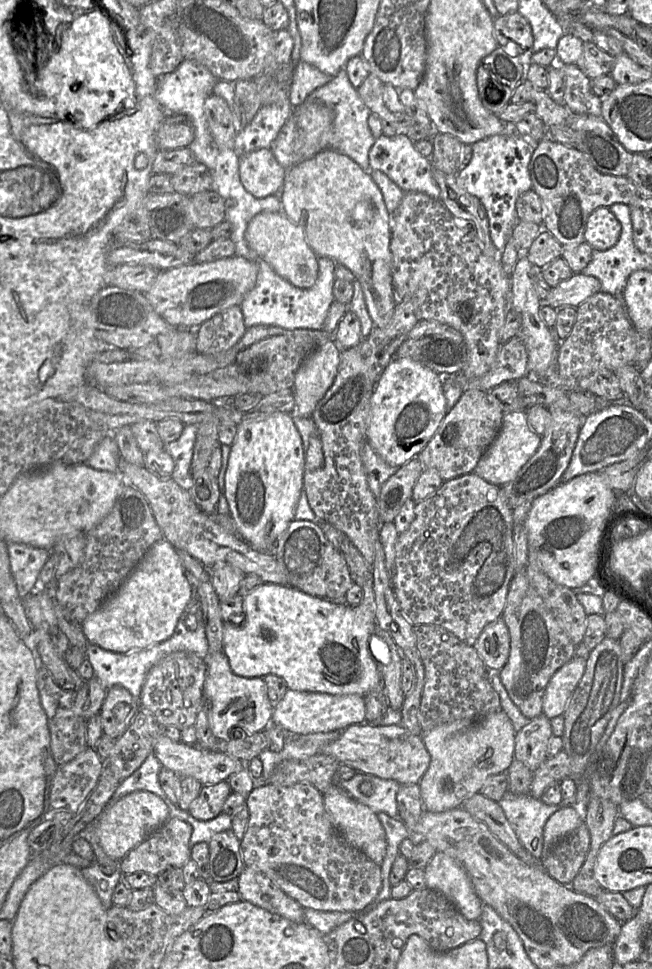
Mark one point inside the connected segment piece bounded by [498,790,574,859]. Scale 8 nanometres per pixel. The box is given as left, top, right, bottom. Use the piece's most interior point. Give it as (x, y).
(527, 815)

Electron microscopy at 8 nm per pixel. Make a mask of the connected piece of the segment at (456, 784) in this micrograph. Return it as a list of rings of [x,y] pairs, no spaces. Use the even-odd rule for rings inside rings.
[[[500,709],[480,720],[470,724],[468,722],[454,722],[434,727],[421,734],[431,761],[429,768],[422,776],[419,784],[424,810],[434,813],[461,808],[462,803],[478,793],[489,776],[508,771],[514,758],[515,730],[506,712]]]

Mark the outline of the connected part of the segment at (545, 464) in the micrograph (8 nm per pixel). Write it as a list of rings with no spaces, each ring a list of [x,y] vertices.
[[[556,407],[546,408],[551,415],[550,423],[541,435],[539,448],[516,477],[502,486],[502,490],[513,508],[526,501],[533,501],[560,483],[562,475],[570,463],[582,423],[586,417],[580,412],[570,412]]]

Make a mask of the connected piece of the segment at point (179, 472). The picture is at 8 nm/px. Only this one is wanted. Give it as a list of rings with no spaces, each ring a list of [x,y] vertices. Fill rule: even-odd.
[[[186,424],[176,440],[165,444],[165,451],[174,460],[174,470],[171,478],[188,492],[193,485],[191,461],[198,428],[199,424]]]

